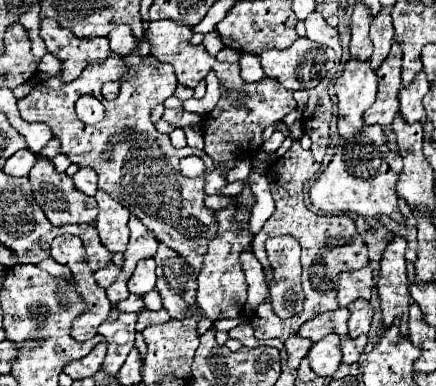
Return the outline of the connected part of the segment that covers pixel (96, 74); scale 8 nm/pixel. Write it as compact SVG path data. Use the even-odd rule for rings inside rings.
M134 49L125 58L110 53L104 61L88 65L88 69L84 69L84 73L68 85L64 85L60 77L40 81L32 87L30 95L18 101L18 109L24 121L48 123L52 133L62 141L62 153L66 153L70 161L80 167L92 167L100 177L98 189L110 193L118 203L128 207L132 215L136 215L148 229L154 231L158 241L180 253L198 273L204 263L204 253L208 251L208 241L216 237L216 213L204 205L204 177L182 177L178 159L186 155L198 155L206 163L206 171L214 171L216 167L214 161L200 149L174 149L170 145L170 137L158 133L150 121L152 107L174 95L176 85L178 81L172 65L156 61L152 55L142 59L137 49ZM126 65L138 69L136 79L122 81L116 99L102 97L102 85L106 81L123 80ZM84 93L96 95L106 107L106 117L96 125L84 125L76 117L74 101Z

